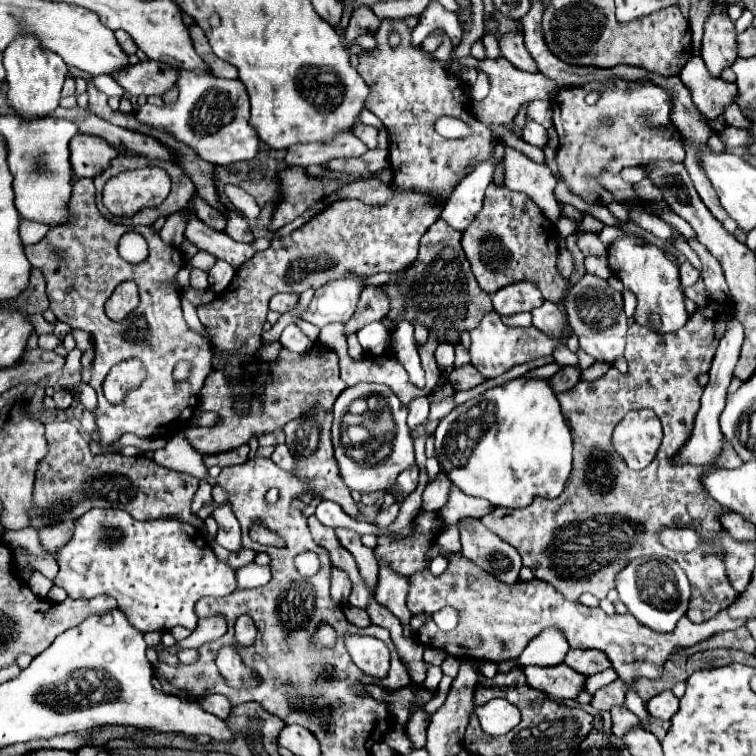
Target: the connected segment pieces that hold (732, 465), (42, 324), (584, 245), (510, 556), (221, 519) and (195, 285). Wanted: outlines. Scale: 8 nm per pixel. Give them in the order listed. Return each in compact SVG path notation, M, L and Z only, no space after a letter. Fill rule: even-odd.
M728 441L724 443L724 453L722 453L722 457L720 457L720 461L716 465L726 467L726 469L736 469L736 467L742 465L742 459L734 453L734 449L732 449L732 445Z
M32 315L30 319L32 319L32 323L34 323L38 335L42 335L42 333L52 333L52 331L54 331L54 323L46 321L42 315Z
M584 233L582 239L578 239L578 247L580 247L580 251L582 251L586 257L588 257L588 255L594 255L594 257L606 255L604 243L602 243L598 237L592 239L592 235L588 235L588 233Z
M460 519L460 541L462 541L462 555L470 561L474 561L480 569L494 573L502 581L518 581L518 571L522 567L518 551L502 541L498 535L490 533L480 519ZM506 561L506 569L496 569L494 563Z
M226 503L216 505L212 511L212 517L218 523L216 543L226 547L228 551L238 551L242 547L240 545L240 525L238 525L238 519L234 517L232 509Z
M202 269L190 271L190 287L192 289L208 289L208 273Z

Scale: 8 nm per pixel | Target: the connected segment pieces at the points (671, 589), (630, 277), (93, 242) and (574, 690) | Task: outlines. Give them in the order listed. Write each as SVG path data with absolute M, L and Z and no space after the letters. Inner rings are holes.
M648 557L630 561L630 565L620 573L620 579L616 579L616 591L636 621L654 629L656 633L670 633L678 619L686 615L690 603L690 583L682 567L668 557L664 557L664 561Z
M624 231L622 237L618 237L610 243L610 247L608 247L610 271L624 283L624 287L628 291L632 291L636 295L636 301L638 301L636 311L634 311L636 323L650 329L650 313L658 313L662 325L658 325L658 329L654 329L654 331L656 333L674 333L674 331L682 329L688 321L688 311L684 307L682 285L680 285L680 277L678 277L678 265L674 261L670 261L664 255L664 251L658 249L656 245L652 245L648 241L638 245L636 237L638 235Z
M80 179L72 187L70 217L72 221L52 227L42 241L24 245L24 253L30 265L44 273L50 309L54 311L56 319L72 329L84 329L92 335L96 357L92 363L94 369L90 385L98 393L96 423L100 429L100 443L110 445L122 433L134 433L138 437L172 435L176 431L176 423L184 425L193 417L198 406L198 393L212 371L210 335L200 335L188 327L182 315L178 291L164 287L164 283L174 279L178 269L184 265L184 259L176 247L162 245L158 231L152 227L130 227L104 219L94 201L92 179ZM128 231L136 231L148 241L150 255L144 263L130 265L118 255L118 239ZM54 249L64 253L64 261L56 259ZM130 279L138 285L140 305L128 317L116 323L106 317L104 303L122 281ZM128 357L142 359L148 375L144 383L136 391L130 391L122 403L110 405L102 395L102 381L114 363ZM180 359L190 361L191 372L187 379L175 383L174 365Z
M564 663L556 667L530 665L524 667L524 675L530 687L558 699L574 699L582 691L582 683L584 683L584 675L576 673Z

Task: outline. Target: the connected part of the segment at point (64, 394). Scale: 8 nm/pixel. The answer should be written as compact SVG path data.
M62 389L62 391L58 391L58 393L54 395L54 401L56 401L56 407L64 411L64 409L68 409L68 407L72 405L74 395L72 395L72 391L70 391L70 389Z

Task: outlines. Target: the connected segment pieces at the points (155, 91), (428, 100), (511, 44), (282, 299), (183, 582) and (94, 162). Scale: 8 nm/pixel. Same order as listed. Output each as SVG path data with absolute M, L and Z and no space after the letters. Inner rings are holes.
M140 61L136 65L130 65L130 69L120 69L118 73L112 73L112 77L122 85L124 93L130 97L144 95L150 81L150 95L164 95L174 83L176 83L176 69L170 69L170 65L162 65L160 61Z
M382 19L374 39L378 47L358 55L358 73L372 89L372 95L366 101L366 109L380 117L388 129L388 151L394 181L386 187L374 177L364 178L346 185L338 193L342 193L342 199L358 199L368 205L384 205L390 201L390 197L410 191L446 201L470 169L476 169L482 161L492 157L496 139L466 111L468 87L460 81L460 77L448 75L446 69L432 57L432 53L412 45L412 29L408 27L406 19ZM390 29L400 29L402 35L402 43L396 49L388 45ZM440 117L456 117L464 121L472 129L472 135L462 139L440 137L434 131L434 123Z
M506 33L500 39L500 51L502 51L502 57L506 57L514 67L518 67L522 71L538 73L536 61L532 59L532 55L528 53L528 49L524 47L522 33Z
M278 293L278 295L274 295L270 299L270 305L268 307L270 307L270 311L286 313L286 311L294 309L296 301L298 301L298 295L294 295L294 293Z
M122 509L86 511L84 517L76 521L72 539L66 545L62 545L62 549L58 549L56 563L60 571L54 579L54 585L66 589L70 599L92 599L96 595L110 595L118 601L118 609L122 609L130 625L134 625L142 633L164 631L172 629L174 625L182 625L192 631L198 623L194 603L200 597L204 595L224 597L236 589L234 569L214 557L200 529L176 519L136 521L130 513Z
M78 133L70 141L70 165L78 177L100 175L114 157L116 151L104 139Z

